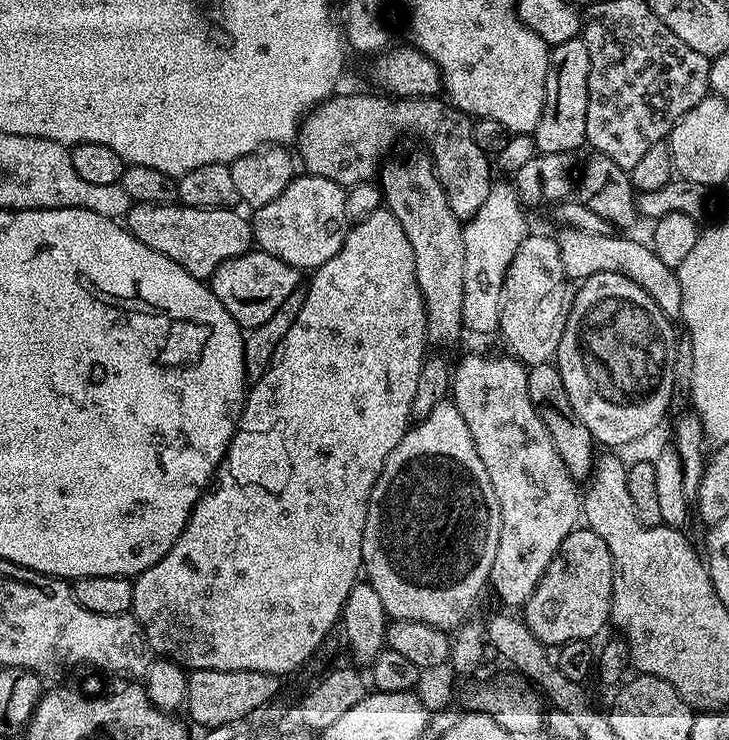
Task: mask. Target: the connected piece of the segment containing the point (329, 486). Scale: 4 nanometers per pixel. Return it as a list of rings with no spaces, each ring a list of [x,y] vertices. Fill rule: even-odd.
[[[387,210],[372,212],[357,224],[355,221],[342,242],[342,250],[338,250],[330,262],[315,269],[311,276],[312,281],[306,284],[302,310],[298,310],[294,326],[286,330],[286,338],[276,359],[266,374],[262,374],[262,378],[247,389],[236,435],[229,442],[224,461],[216,468],[210,487],[194,506],[188,524],[182,530],[178,542],[170,546],[166,558],[154,562],[150,570],[140,573],[132,585],[134,602],[131,613],[142,626],[148,647],[157,657],[175,660],[188,670],[250,670],[284,678],[287,672],[298,671],[319,650],[328,631],[335,624],[337,627],[346,598],[362,572],[362,534],[374,482],[378,482],[378,474],[382,474],[386,458],[390,458],[394,446],[402,442],[410,427],[418,374],[426,359],[424,344],[428,334],[428,319],[414,270],[414,250],[410,250],[410,238],[406,238],[402,222],[398,222],[396,215]]]

